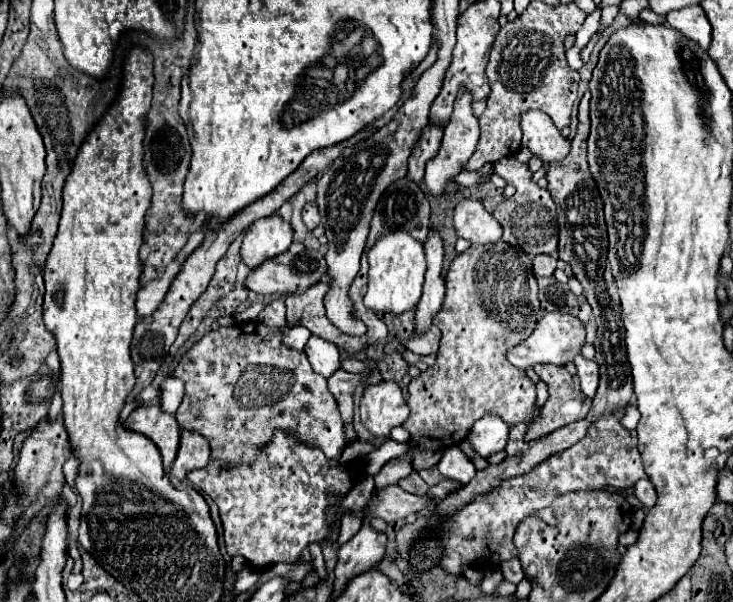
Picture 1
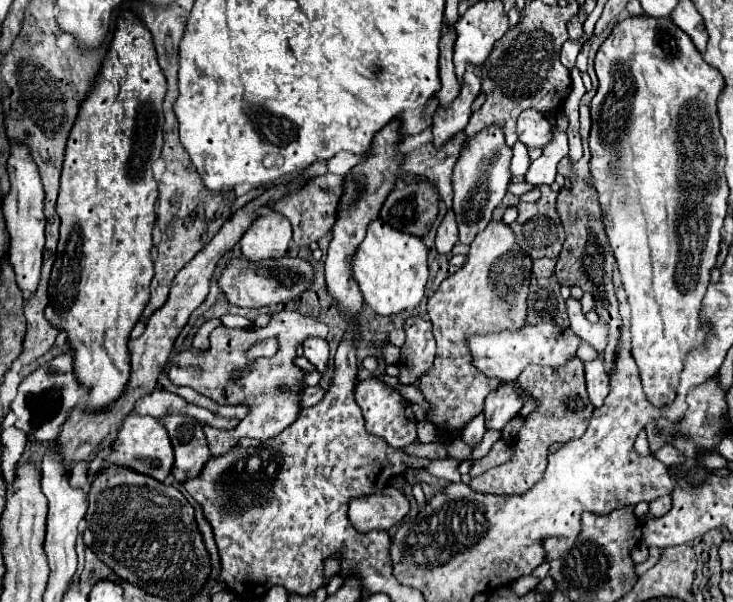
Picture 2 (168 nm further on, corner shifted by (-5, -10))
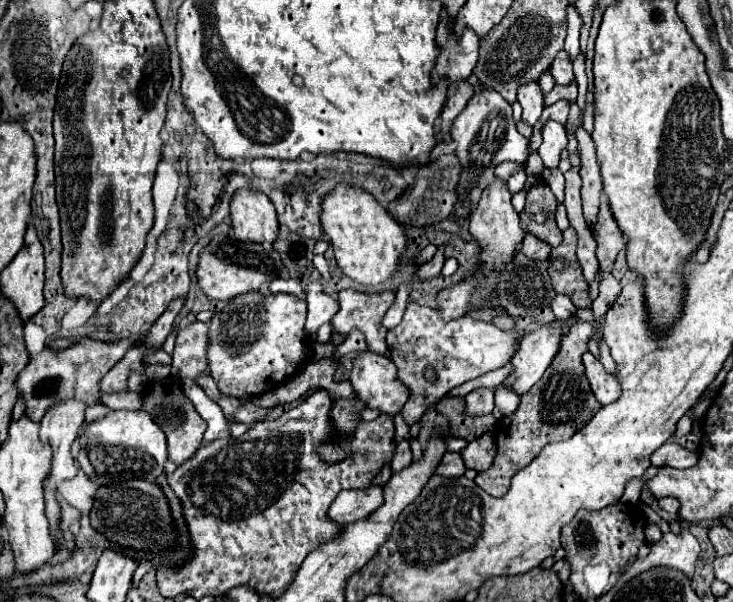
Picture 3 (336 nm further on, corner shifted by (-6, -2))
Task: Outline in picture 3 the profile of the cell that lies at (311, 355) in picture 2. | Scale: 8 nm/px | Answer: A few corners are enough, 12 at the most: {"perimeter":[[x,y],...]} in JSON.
{"perimeter":[[319,283],[307,289],[305,335],[317,341],[317,329],[331,321],[339,303]]}

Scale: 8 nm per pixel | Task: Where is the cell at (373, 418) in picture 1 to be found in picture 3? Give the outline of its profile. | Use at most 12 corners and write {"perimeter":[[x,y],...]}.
{"perimeter":[[359,353],[349,381],[367,409],[397,415],[409,395],[393,361]]}

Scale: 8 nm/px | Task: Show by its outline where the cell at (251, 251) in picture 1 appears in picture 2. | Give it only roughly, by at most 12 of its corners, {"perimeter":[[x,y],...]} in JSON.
{"perimeter":[[278,211],[258,215],[240,239],[250,261],[288,253],[292,227]]}

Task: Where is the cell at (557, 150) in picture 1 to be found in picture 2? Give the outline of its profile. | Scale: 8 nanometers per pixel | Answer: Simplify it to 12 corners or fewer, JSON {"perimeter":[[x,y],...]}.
{"perimeter":[[526,109],[518,117],[518,141],[544,147],[552,141],[548,119]]}

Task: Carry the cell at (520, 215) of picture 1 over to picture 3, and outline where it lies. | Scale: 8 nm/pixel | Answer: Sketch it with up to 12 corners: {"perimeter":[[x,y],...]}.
{"perimeter":[[547,185],[527,193],[521,217],[531,235],[557,247],[557,199]]}

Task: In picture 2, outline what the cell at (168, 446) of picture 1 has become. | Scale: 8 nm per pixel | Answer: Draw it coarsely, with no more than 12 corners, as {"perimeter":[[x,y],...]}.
{"perimeter":[[128,415],[100,465],[164,481],[172,453],[154,417]]}

